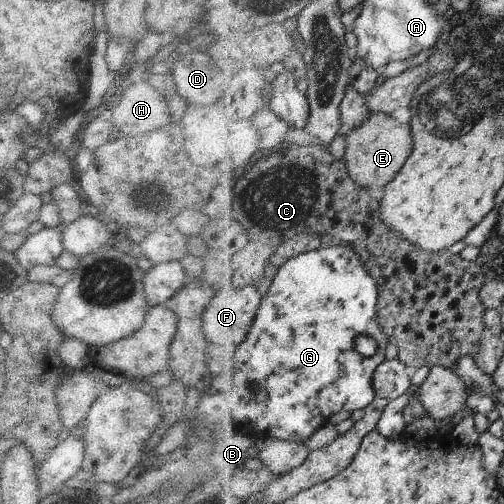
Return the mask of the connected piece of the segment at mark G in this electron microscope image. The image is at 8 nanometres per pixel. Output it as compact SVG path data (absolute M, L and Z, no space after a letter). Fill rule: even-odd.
M338 246L338 248L324 248L317 251L307 252L294 257L290 264L285 264L274 283L270 288L270 292L266 295L257 321L253 324L249 337L246 342L236 347L230 354L220 354L215 360L215 374L211 386L203 392L200 402L197 404L197 413L199 421L203 424L201 429L192 429L189 435L202 435L204 433L217 434L233 434L244 433L256 436L257 440L265 438L280 439L285 441L303 442L316 434L323 426L330 423L330 418L342 410L354 412L354 410L366 410L378 398L376 389L374 388L374 377L378 368L386 360L386 350L390 346L390 340L386 331L382 328L379 321L378 307L380 302L380 290L378 290L378 282L374 280L374 276L366 270L364 262L360 260L360 256L346 246ZM360 336L371 336L377 341L377 353L371 357L364 356L358 352L356 348L356 340ZM252 382L260 384L260 386L252 386Z

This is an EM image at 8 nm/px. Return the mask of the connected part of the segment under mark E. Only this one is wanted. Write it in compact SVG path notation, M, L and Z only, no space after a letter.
M390 114L372 116L361 127L354 129L347 138L348 147L344 159L357 186L385 188L398 178L414 152L415 138L409 124L399 124Z

